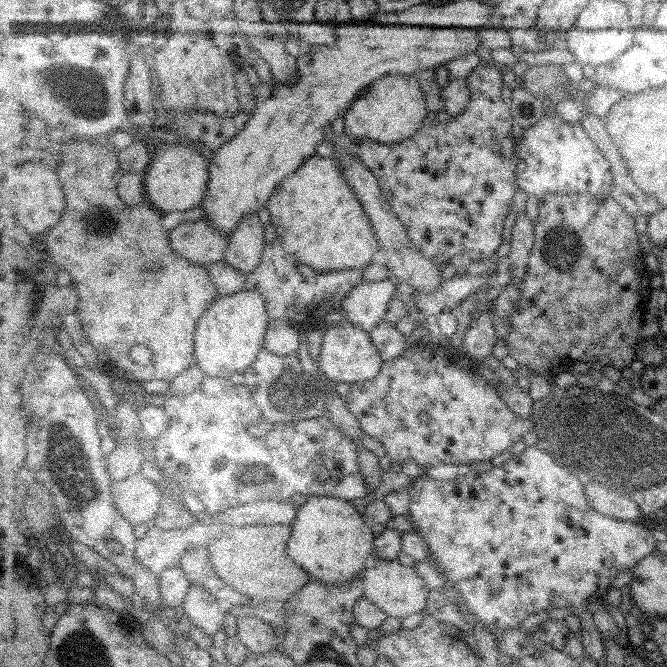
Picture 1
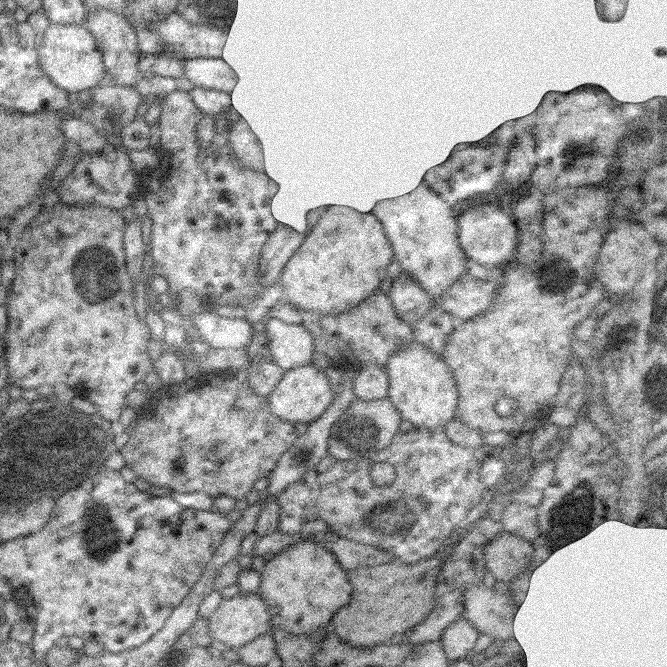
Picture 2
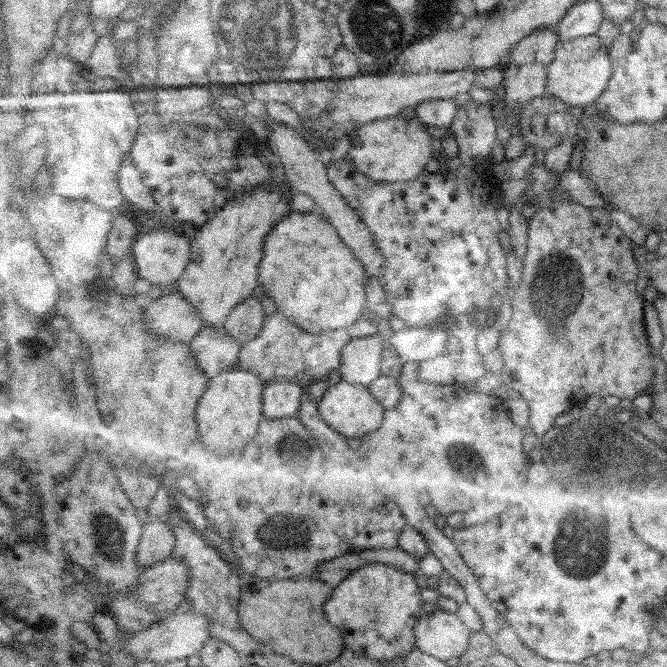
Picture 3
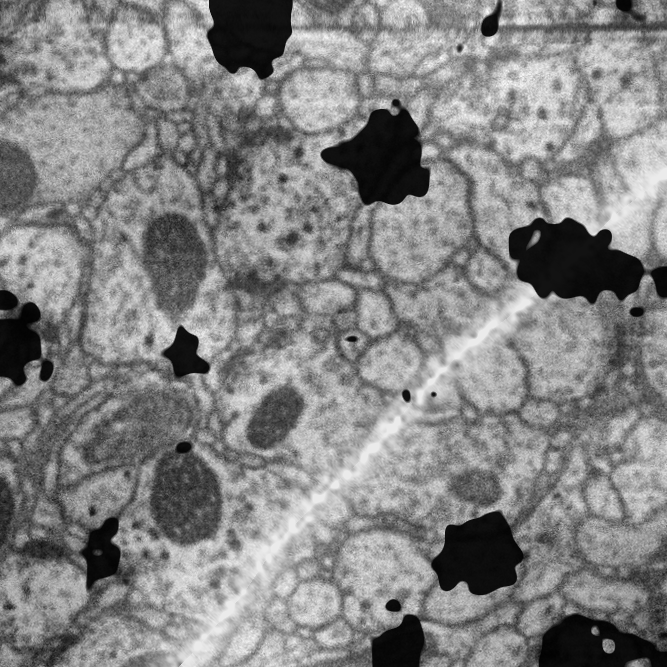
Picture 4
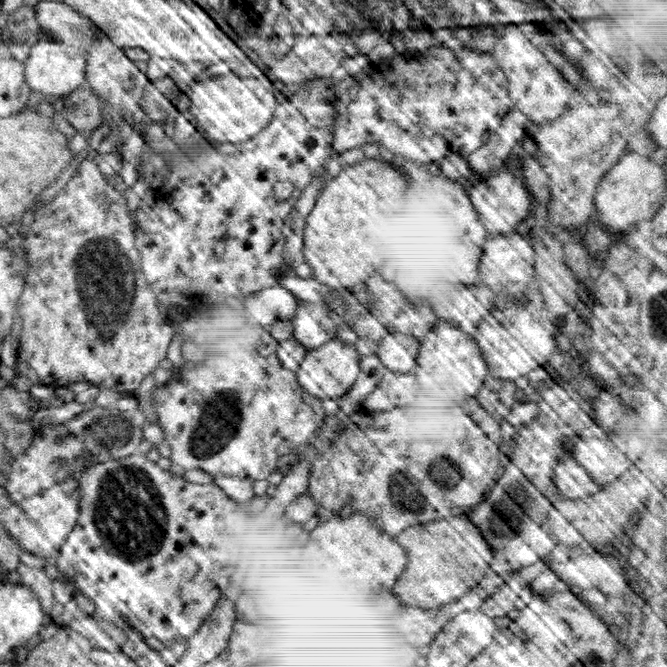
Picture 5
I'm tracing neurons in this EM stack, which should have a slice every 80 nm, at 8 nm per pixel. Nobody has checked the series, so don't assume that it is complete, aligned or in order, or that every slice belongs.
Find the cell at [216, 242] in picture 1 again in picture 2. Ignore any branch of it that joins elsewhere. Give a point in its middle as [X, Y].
[466, 297]

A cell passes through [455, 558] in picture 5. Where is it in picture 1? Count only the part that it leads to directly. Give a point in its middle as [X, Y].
[255, 560]

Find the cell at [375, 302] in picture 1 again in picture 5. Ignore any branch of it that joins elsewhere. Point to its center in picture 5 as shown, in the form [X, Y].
[309, 327]

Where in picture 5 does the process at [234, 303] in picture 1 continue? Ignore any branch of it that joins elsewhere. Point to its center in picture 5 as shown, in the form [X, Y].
[448, 368]

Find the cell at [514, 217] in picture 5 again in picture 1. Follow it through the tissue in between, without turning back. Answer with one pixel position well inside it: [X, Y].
[179, 180]

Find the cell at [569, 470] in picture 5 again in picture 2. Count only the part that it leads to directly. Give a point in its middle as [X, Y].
[520, 521]

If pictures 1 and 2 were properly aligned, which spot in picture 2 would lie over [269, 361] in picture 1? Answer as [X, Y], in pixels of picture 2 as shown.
[375, 404]

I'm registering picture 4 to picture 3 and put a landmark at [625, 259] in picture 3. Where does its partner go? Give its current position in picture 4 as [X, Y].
[99, 227]

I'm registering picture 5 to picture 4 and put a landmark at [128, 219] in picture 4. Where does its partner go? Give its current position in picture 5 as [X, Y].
[54, 241]

